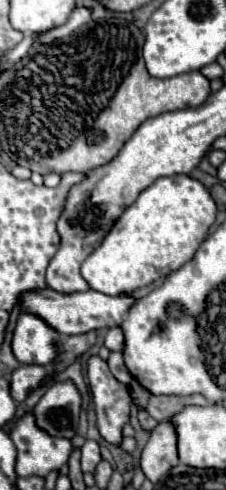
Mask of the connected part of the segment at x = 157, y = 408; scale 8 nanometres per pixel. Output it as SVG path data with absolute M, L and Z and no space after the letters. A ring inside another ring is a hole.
M189 395L189 397L151 397L149 405L147 405L147 413L157 419L157 421L165 421L169 419L173 413L181 411L187 405L207 405L207 399L203 395Z

